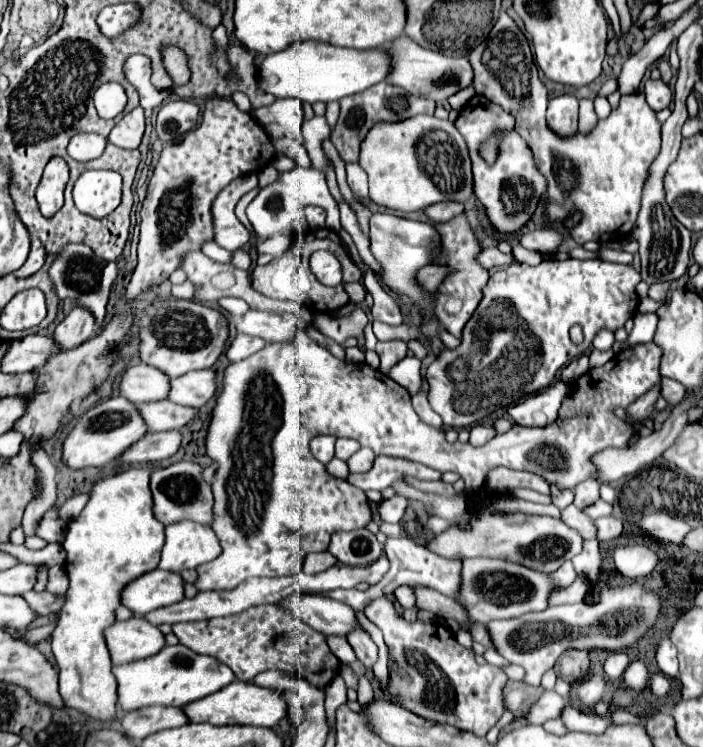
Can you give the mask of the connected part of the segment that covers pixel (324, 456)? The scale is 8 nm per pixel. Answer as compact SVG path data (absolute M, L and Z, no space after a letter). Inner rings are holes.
M315 436L315 438L311 440L309 448L311 448L311 454L313 454L319 462L327 464L327 462L335 456L335 438L333 438L333 436Z

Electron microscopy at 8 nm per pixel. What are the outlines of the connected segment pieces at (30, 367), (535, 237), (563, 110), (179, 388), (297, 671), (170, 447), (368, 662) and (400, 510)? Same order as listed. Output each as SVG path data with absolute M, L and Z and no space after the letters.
M31 334L23 340L9 342L3 358L1 358L1 372L17 374L17 372L33 372L37 370L51 352L57 352L55 342L51 336Z
M541 228L541 230L525 232L523 236L519 236L519 244L523 248L535 250L539 254L553 254L553 252L557 252L563 238L565 238L563 232L559 232L555 228Z
M563 94L549 102L547 124L559 136L571 136L577 132L577 116L579 116L579 100L573 94Z
M195 370L187 372L179 378L171 380L171 388L167 398L175 404L189 406L189 408L201 408L217 390L213 370Z
M277 604L255 606L235 616L211 618L205 622L179 622L173 624L173 632L177 634L179 642L183 642L193 652L215 656L227 664L235 672L237 680L243 682L253 680L259 672L265 670L281 670L307 682L313 680L313 686L323 688L339 672L339 660L331 654L325 636L301 620L295 620L295 616Z
M177 430L145 434L141 440L131 444L115 462L117 464L147 464L171 458L181 444L181 434Z
M355 628L347 634L347 642L353 646L357 660L363 662L367 670L371 670L373 664L377 662L377 646L371 640L371 636L363 628Z
M393 496L389 500L381 500L379 504L375 504L375 514L389 524L397 524L401 522L401 518L405 516L405 512L409 510L409 500L401 498L401 496Z

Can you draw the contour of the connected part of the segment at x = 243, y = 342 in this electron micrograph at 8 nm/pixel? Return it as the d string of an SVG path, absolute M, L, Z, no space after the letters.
M237 334L237 336L231 340L225 356L227 356L227 360L237 362L237 360L243 360L243 358L255 354L255 352L257 352L259 348L263 348L263 346L265 346L265 340L261 340L261 338L247 336L247 334Z

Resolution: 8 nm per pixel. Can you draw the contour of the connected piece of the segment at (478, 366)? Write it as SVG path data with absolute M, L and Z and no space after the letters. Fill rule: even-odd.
M567 258L567 260L543 260L539 266L529 266L529 264L511 264L507 266L505 270L497 270L491 274L487 286L483 288L483 298L477 306L477 310L473 312L471 320L465 324L463 328L463 336L461 336L461 344L457 348L443 348L441 354L433 360L433 364L427 368L427 382L429 382L429 404L431 408L443 418L443 424L447 428L455 428L455 430L461 430L461 428L469 428L473 426L475 422L479 422L481 418L489 416L491 412L499 410L499 408L505 408L505 406L511 406L515 402L519 402L521 398L525 398L527 394L535 394L543 388L547 388L553 380L555 380L555 374L559 368L563 368L565 364L569 364L571 360L575 360L577 356L585 354L589 348L591 348L591 342L595 338L595 334L599 330L619 330L623 328L623 324L635 314L635 308L637 308L637 292L635 292L635 286L641 282L641 274L633 268L633 266L627 266L627 264L613 264L613 262L603 262L603 260L573 260L573 258ZM579 324L583 328L583 336L585 340L577 346L569 340L569 328Z

